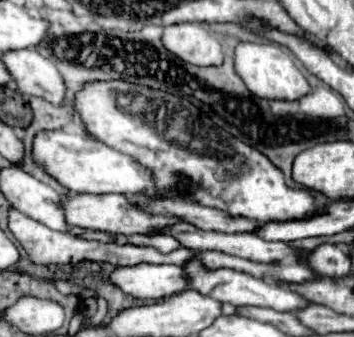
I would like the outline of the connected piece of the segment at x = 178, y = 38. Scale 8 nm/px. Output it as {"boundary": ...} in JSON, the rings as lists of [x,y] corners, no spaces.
{"boundary":[[[177,23],[163,31],[163,45],[169,53],[191,65],[221,65],[223,51],[215,35],[205,31],[201,23]]]}

